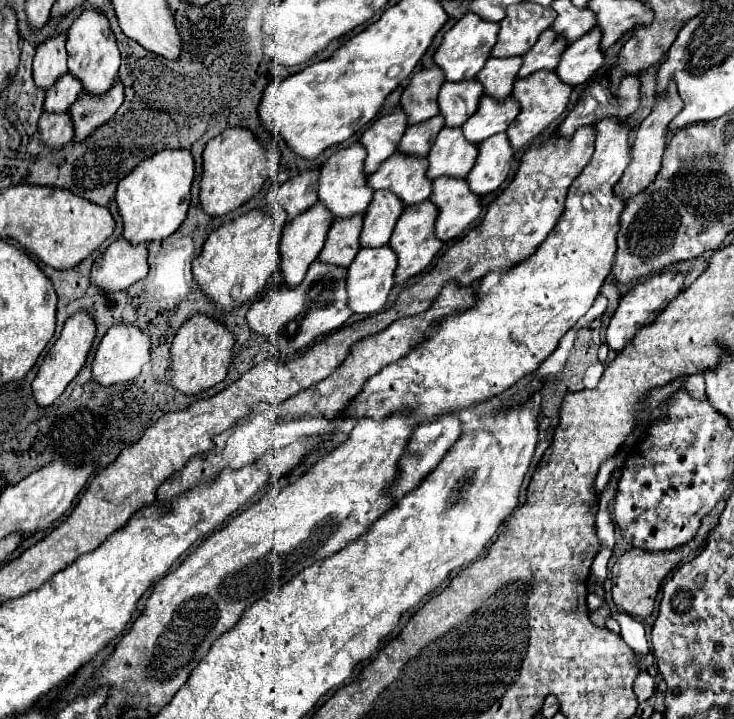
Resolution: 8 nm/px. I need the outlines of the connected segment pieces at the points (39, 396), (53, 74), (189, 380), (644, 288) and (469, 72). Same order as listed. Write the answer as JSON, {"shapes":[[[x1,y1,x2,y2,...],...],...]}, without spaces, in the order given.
{"shapes":[[[78,312,78,314,74,314,72,318,66,320,60,338,56,340,56,344,46,354,46,358,44,358,36,378,32,382,32,396,34,396,36,404,50,406,56,398,60,398,60,394,66,390,66,386,76,378,80,368,84,366,94,336,96,336,96,326,94,326,94,320,88,314]],[[56,36,46,40,36,48,34,56,34,84,40,90,48,90,48,86,56,84,56,78,66,72,66,38]],[[200,314,196,318,190,318,188,322,184,322,184,326,178,330,172,342,170,364,168,364,168,372,170,372,168,384,186,396,196,396,206,388,220,384,226,378,226,372,232,360,234,342,236,338,222,324]],[[660,272,660,274,652,274,650,278,646,280,640,280,636,282,618,302,618,308,610,320,610,326,606,330,606,344,610,350,616,350,620,352,632,338,634,334,656,320,656,316,682,292,684,288,684,276,682,274,676,274,676,272]],[[466,14,460,18,446,34,440,44,440,48,434,54,434,64,444,72,444,80,448,82,460,82,460,80,472,80,484,66,484,62,490,58,490,50,496,44,500,26,496,22,486,22,478,18,476,14]]]}

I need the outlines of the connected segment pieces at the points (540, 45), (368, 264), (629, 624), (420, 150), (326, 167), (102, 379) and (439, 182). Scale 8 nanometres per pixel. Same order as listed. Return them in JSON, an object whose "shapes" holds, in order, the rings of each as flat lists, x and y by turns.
{"shapes":[[[550,28,544,30,540,34,538,42,522,56,522,66,520,66,518,78,526,78,538,70,554,70,566,44,568,42,554,30,550,30]],[[380,246,380,248,362,248,354,262,348,268,346,276,346,290,348,290,348,308,352,314,376,314,384,308,388,292,394,286,394,268,396,268,396,254,392,254,392,248]],[[610,610,610,616,620,624,620,636,636,652,636,656,640,656,640,658,648,656,650,648,648,648,648,640,646,640,642,622,638,622,632,616,626,616,624,612,618,612,618,610]],[[440,114,434,116,430,122,408,126,400,144,398,144,398,152,408,154,408,156,426,158,432,142,436,140,436,136,442,128,444,128,444,118]],[[352,144,350,148,332,154,320,168,320,178,316,188,318,202,324,204,334,218,350,218,354,214,362,214,370,204,374,192,372,188,366,186,366,176,362,174,364,158,366,158,366,150,360,144]],[[114,324,96,348,94,362,92,362,92,380,100,386,112,386,126,380,134,380,140,374,142,366,150,360,148,350,150,350,150,338,142,330,134,326]],[[436,178,430,202,438,208,434,234,444,244,460,236,480,214,480,198,470,192,466,180,458,178]]]}

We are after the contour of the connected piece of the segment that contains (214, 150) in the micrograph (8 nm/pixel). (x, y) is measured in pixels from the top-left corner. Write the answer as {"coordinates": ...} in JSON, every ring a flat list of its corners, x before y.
{"coordinates":[[228,128,220,136,212,138,202,154,202,180,200,180,200,204,208,216,226,216,256,196,266,182,266,150,244,128]]}

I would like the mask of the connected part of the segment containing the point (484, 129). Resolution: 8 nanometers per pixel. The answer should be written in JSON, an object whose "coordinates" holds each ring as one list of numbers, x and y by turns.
{"coordinates":[[482,96,476,114,470,116,468,122,462,126,464,138,472,144,480,144,498,132,506,132,506,128,512,124,518,112,520,106,514,98,496,102,490,96]]}

